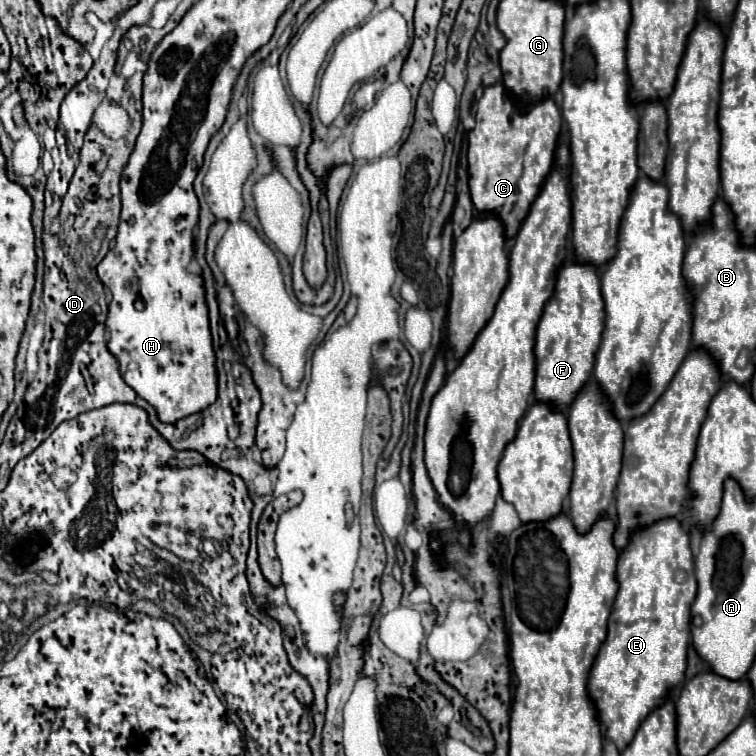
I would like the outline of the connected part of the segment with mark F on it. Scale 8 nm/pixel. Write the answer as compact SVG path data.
M582 263L562 265L552 297L548 299L536 331L536 401L556 401L560 409L572 405L576 389L592 377L596 349L600 347L600 333L604 331L604 301L600 295L600 277L596 267Z

